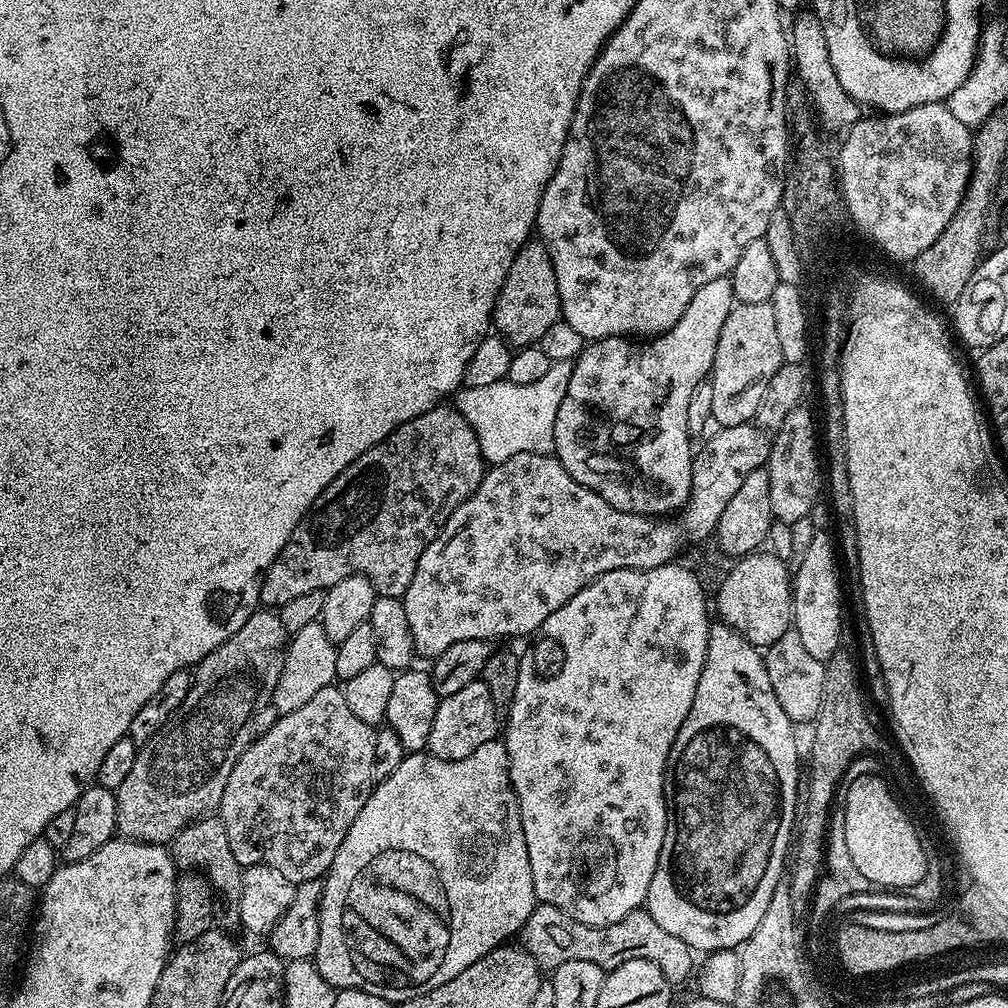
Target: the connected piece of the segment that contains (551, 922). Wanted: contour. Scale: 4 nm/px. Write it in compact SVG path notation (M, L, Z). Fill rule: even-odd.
M537 903L536 909L532 911L528 921L520 929L518 940L544 970L562 966L562 962L594 962L600 968L611 970L622 966L622 962L645 960L654 962L654 966L658 966L658 970L662 970L662 974L666 974L666 978L674 986L680 986L680 983L692 972L694 949L686 946L686 942L682 942L682 938L674 938L674 934L670 934L664 927L658 926L658 922L654 922L654 918L646 910L637 910L626 914L626 918L622 918L622 922L614 922L610 926L592 926L570 918L570 914L558 910L558 906Z

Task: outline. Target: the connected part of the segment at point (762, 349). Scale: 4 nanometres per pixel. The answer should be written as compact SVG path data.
M771 303L733 304L730 314L726 314L726 322L722 322L722 334L718 334L718 350L714 350L710 373L714 390L712 419L717 425L729 428L755 421L758 401L766 391L766 382L774 378L783 363L782 346L778 343Z

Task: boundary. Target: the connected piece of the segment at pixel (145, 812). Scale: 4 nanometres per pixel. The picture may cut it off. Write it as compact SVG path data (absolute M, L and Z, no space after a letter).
M257 610L252 613L250 618L246 618L242 630L238 630L233 636L226 638L226 642L222 642L222 646L218 646L210 654L206 654L206 658L202 658L200 663L195 665L192 672L192 685L186 694L186 698L180 703L180 709L172 715L172 719L160 729L158 734L154 734L152 740L147 740L145 744L139 745L136 757L134 758L134 766L130 766L130 774L126 774L122 786L118 786L114 790L116 793L116 805L118 806L116 830L123 839L140 840L144 844L167 845L187 824L192 824L196 820L199 820L201 816L215 813L219 809L222 790L226 790L226 778L230 778L230 770L234 770L234 762L238 762L238 758L244 753L245 748L250 743L248 727L250 726L252 711L258 707L258 701L261 699L261 697L259 698L260 683L263 680L268 680L267 682L275 681L276 677L279 676L284 665L284 649L289 639L290 633L284 629L279 615L275 611Z

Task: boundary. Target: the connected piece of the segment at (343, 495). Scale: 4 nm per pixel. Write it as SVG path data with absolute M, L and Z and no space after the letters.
M437 406L418 414L418 418L410 418L410 422L400 424L385 440L347 464L342 474L322 490L294 534L290 534L290 542L282 546L278 558L269 566L260 587L260 604L279 606L290 602L290 598L298 598L298 594L326 590L353 574L365 576L381 596L403 597L422 550L438 535L456 507L478 490L485 471L478 438L454 406Z

